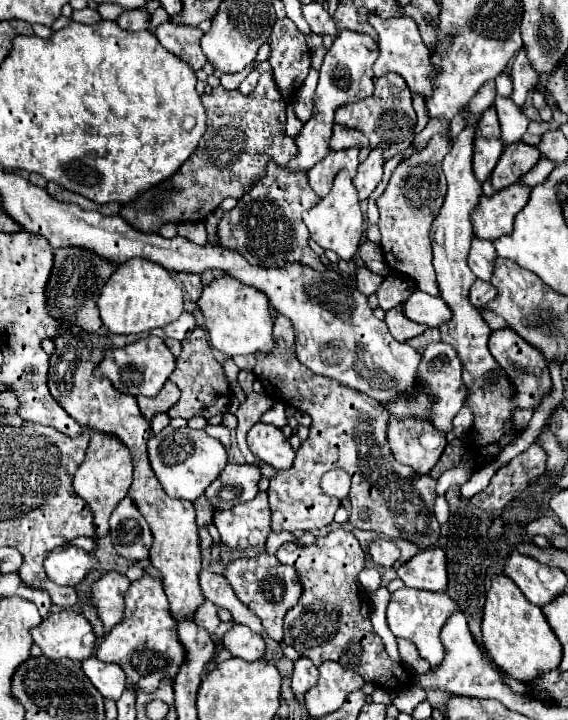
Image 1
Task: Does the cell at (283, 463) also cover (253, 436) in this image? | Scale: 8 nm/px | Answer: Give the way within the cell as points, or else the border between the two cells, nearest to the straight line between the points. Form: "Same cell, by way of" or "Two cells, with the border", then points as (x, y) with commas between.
Same cell, by way of (266, 454)

